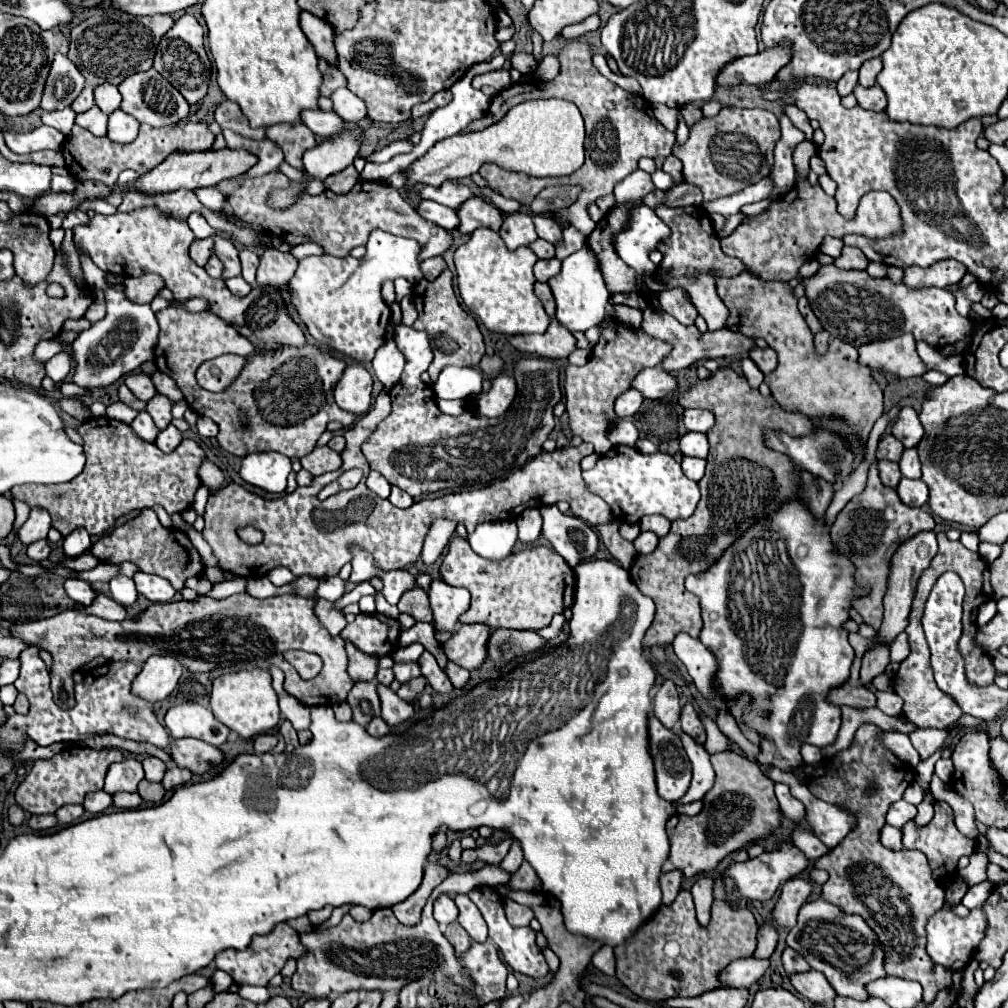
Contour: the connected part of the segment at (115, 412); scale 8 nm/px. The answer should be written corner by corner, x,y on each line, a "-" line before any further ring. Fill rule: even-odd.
115,402
115,404
111,404
111,406
107,408
107,416
109,416
109,418
115,418
115,420
119,420
119,422
123,422
123,424
131,424
137,414
139,414
137,410
129,408
129,406
123,404
123,402

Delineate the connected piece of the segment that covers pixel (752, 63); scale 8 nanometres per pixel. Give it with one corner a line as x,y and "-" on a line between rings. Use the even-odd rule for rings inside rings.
781,42
775,48
767,48
753,56
737,58
727,64
717,76
717,84
721,86
737,86
737,84
763,84
771,82
777,72
791,62
791,42

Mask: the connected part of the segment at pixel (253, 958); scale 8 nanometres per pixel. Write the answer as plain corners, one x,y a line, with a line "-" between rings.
277,924
275,930
267,936
257,936
247,950
223,950
215,956
215,964
219,970
233,976
237,984
253,984
253,986
267,986
269,980
281,972
289,958
299,960
307,954
307,948
299,940
299,932
293,930
289,924

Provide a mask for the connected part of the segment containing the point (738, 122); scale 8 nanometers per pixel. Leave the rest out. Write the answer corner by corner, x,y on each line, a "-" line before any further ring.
725,106
717,116
695,122
689,128
689,138
673,146
673,154
683,162
685,182
699,186
705,200
715,200
753,184
749,180
763,180
771,172
773,148
779,136
779,120
773,112

